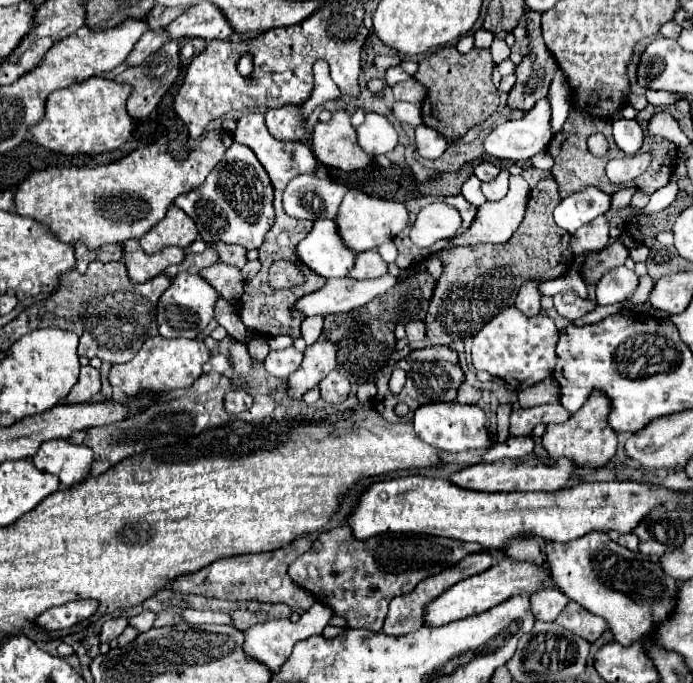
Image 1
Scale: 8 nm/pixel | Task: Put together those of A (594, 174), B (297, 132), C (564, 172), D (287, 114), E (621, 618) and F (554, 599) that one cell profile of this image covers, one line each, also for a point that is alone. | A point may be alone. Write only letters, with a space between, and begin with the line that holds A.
A C
B D
E
F

